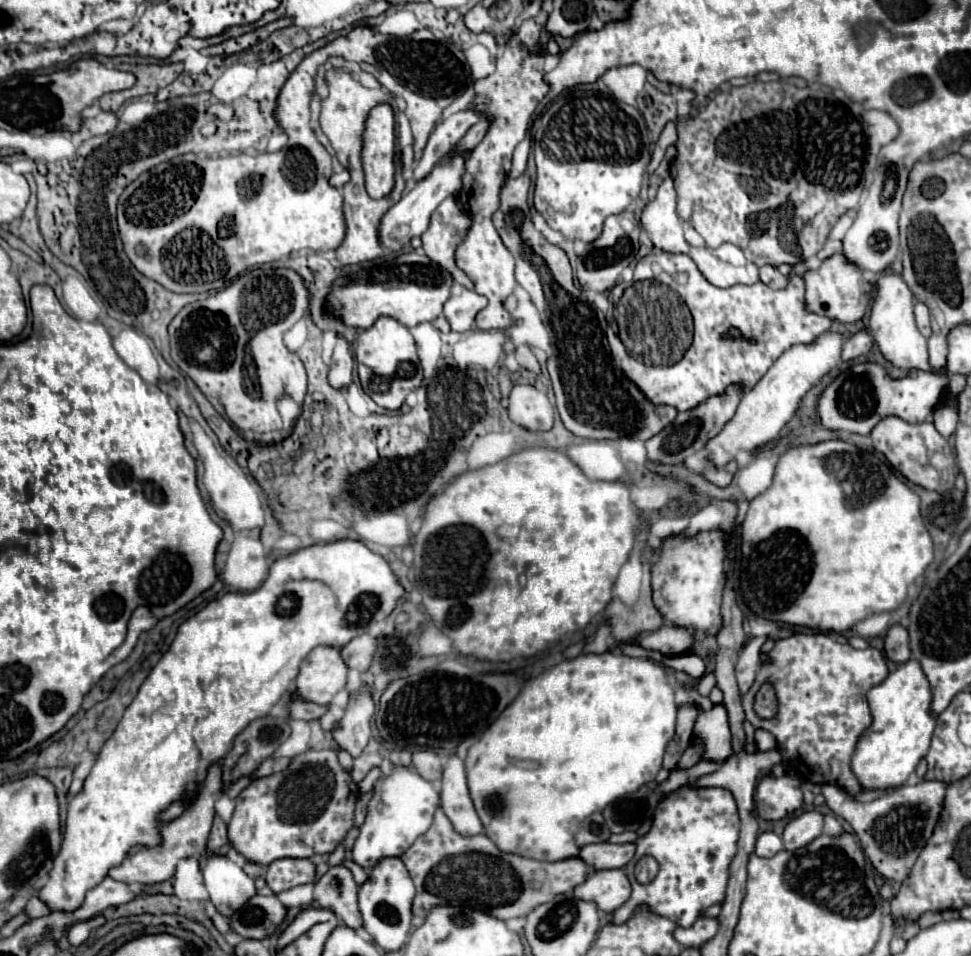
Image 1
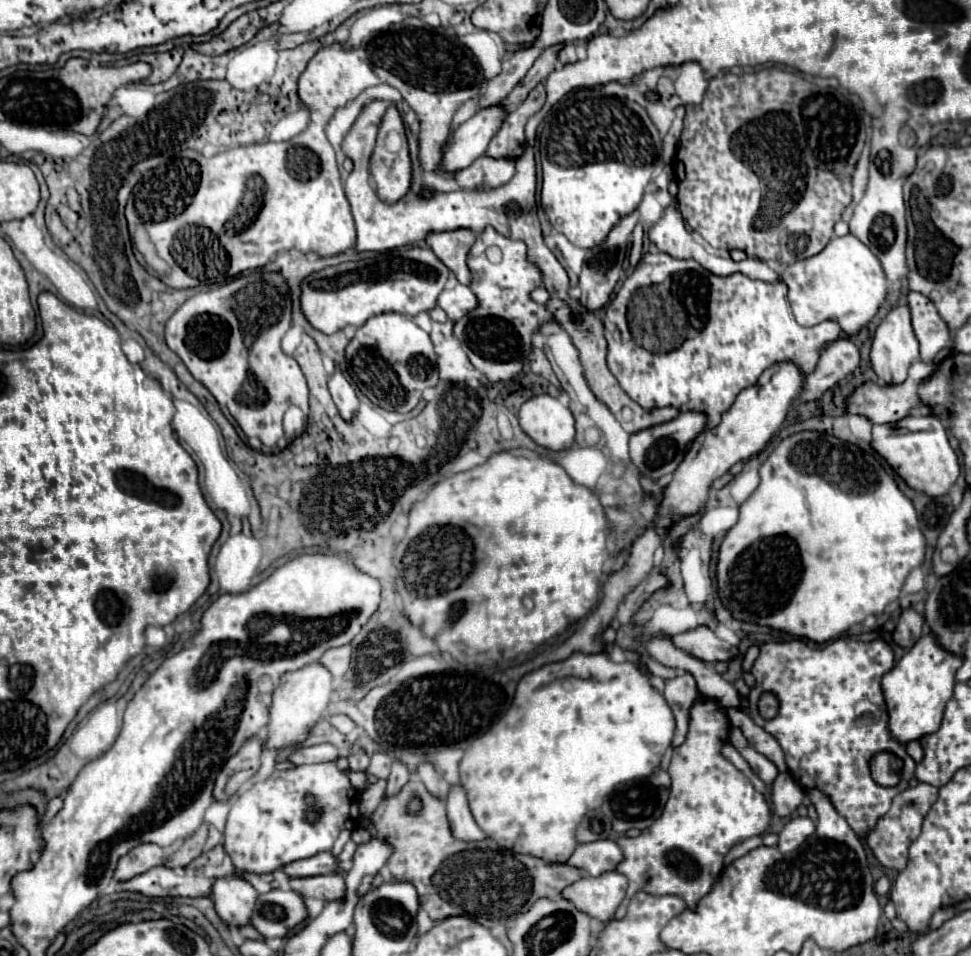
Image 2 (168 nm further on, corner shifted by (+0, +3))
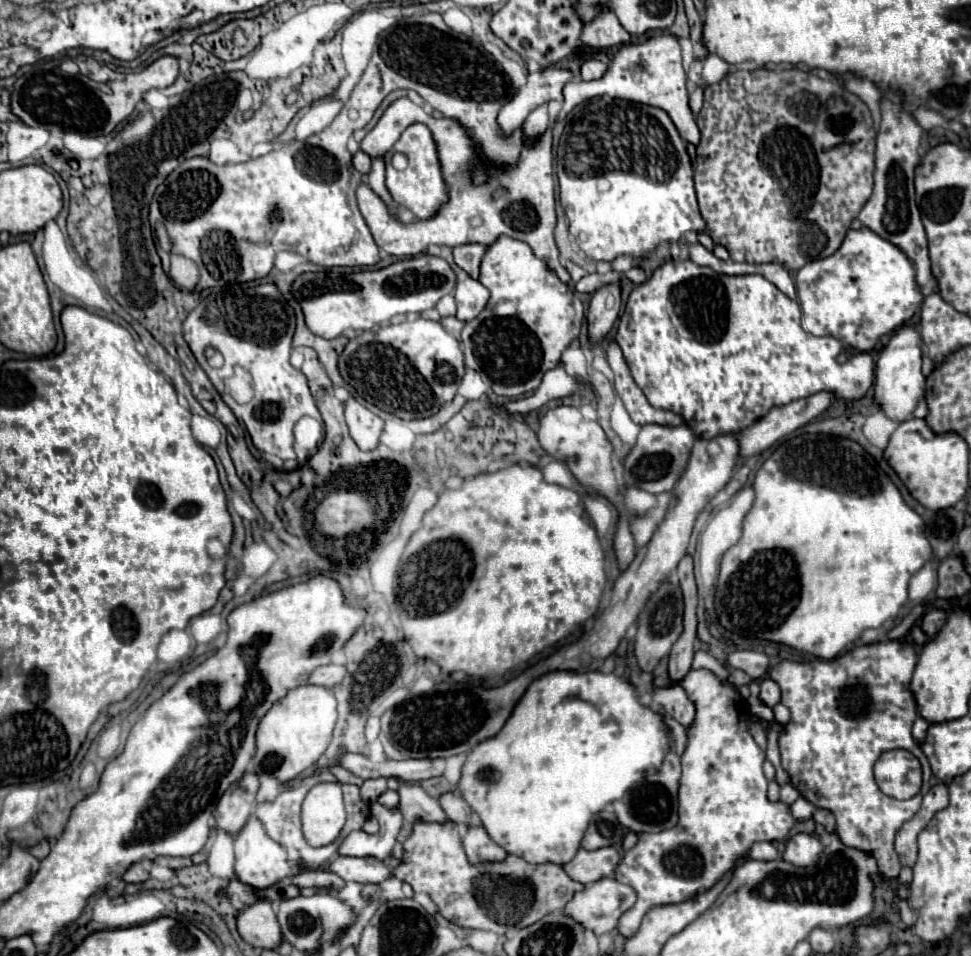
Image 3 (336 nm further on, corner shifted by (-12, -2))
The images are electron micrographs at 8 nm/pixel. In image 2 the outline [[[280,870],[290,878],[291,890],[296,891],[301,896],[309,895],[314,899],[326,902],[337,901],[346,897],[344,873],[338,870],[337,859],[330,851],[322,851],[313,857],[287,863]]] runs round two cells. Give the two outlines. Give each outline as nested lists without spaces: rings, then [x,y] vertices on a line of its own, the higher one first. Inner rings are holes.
[[[322,851],[322,853],[317,853],[313,857],[287,863],[280,870],[287,877],[297,879],[334,873],[335,870],[338,870],[338,864],[336,857],[330,851]]]
[[[335,870],[328,875],[314,875],[304,878],[290,878],[290,888],[301,896],[309,895],[314,899],[330,902],[345,899],[346,882],[344,873]]]

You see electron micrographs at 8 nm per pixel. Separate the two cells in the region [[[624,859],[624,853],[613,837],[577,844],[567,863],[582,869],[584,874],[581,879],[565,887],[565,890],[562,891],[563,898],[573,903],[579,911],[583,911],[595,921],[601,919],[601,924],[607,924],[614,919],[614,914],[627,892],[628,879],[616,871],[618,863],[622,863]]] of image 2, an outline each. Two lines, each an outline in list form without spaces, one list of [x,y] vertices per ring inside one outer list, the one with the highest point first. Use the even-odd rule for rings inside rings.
[[[613,837],[593,841],[590,843],[577,844],[573,855],[567,863],[584,874],[598,877],[607,871],[616,870],[618,863],[624,860],[624,853]]]
[[[616,870],[598,877],[583,874],[581,879],[565,887],[562,896],[595,921],[601,919],[601,924],[607,924],[614,919],[627,887],[628,879]]]

